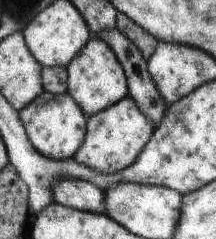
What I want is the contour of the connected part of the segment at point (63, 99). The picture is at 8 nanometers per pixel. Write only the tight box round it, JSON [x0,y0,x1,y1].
[19,91,86,160]

